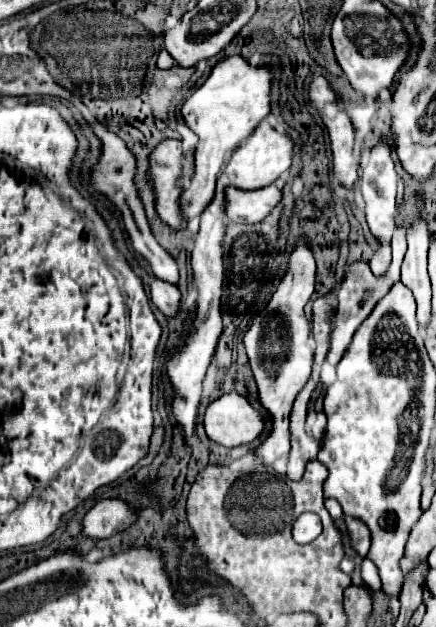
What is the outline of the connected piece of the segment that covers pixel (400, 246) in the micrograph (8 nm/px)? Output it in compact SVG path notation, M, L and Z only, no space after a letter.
M399 226L395 228L391 239L391 244L393 245L392 259L394 259L394 265L392 265L392 267L396 267L396 265L400 265L400 270L401 270L403 258L407 250L405 227Z

